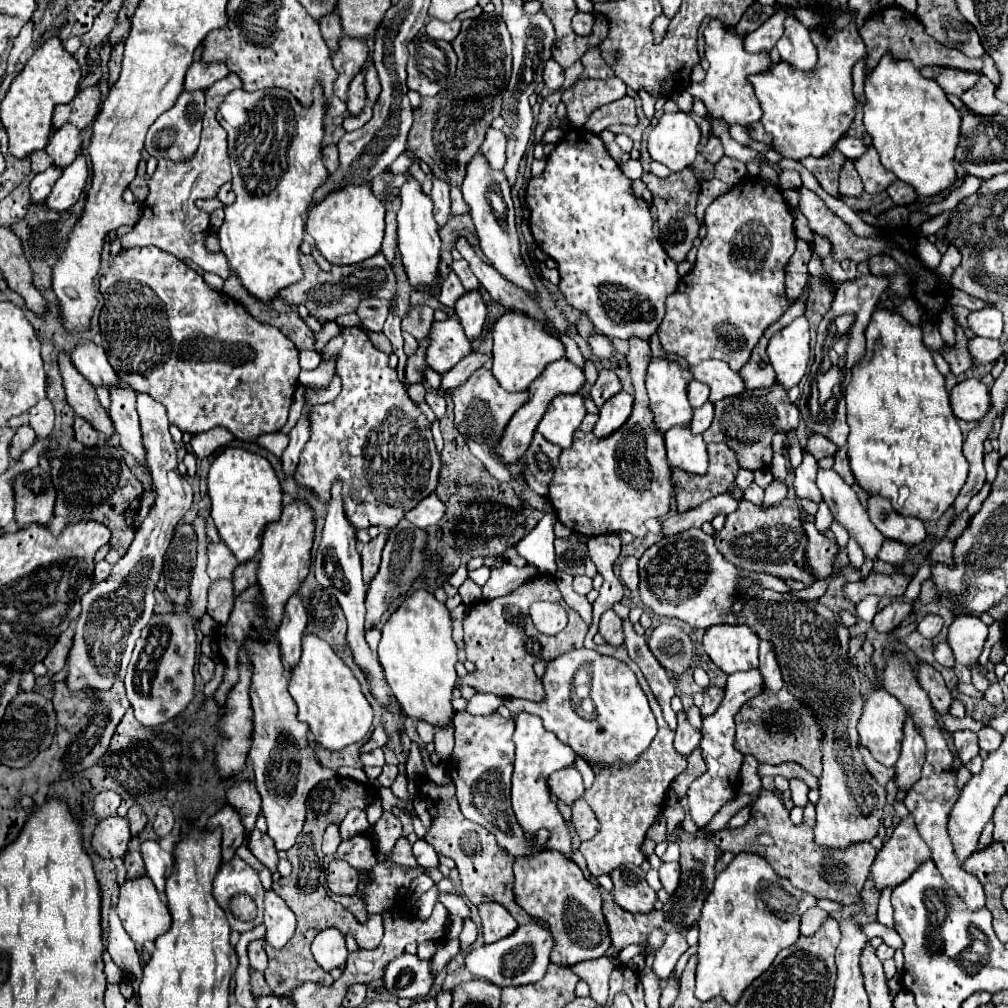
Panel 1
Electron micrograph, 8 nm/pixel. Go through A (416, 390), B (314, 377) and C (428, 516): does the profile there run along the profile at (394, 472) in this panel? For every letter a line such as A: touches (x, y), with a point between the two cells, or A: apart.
A: touches (410, 397)
B: touches (332, 364)
C: touches (418, 503)

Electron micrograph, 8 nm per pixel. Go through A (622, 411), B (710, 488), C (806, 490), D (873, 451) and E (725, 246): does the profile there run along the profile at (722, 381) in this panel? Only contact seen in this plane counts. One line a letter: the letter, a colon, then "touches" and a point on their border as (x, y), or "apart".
A: apart
B: apart
C: apart
D: apart
E: touches (718, 359)

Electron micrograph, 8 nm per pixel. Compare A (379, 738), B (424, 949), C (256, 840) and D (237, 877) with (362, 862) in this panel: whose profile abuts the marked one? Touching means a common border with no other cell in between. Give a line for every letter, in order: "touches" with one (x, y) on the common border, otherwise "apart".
A: apart
B: apart
C: apart
D: apart

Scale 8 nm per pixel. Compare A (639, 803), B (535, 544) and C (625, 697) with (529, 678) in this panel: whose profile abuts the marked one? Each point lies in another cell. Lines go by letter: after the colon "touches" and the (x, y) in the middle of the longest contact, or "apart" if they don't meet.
A: touches (585, 638)
B: touches (546, 573)
C: touches (530, 700)

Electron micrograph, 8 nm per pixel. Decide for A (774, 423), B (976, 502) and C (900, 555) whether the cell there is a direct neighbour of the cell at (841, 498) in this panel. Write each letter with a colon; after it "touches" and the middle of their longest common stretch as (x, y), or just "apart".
A: apart
B: apart
C: touches (880, 550)

